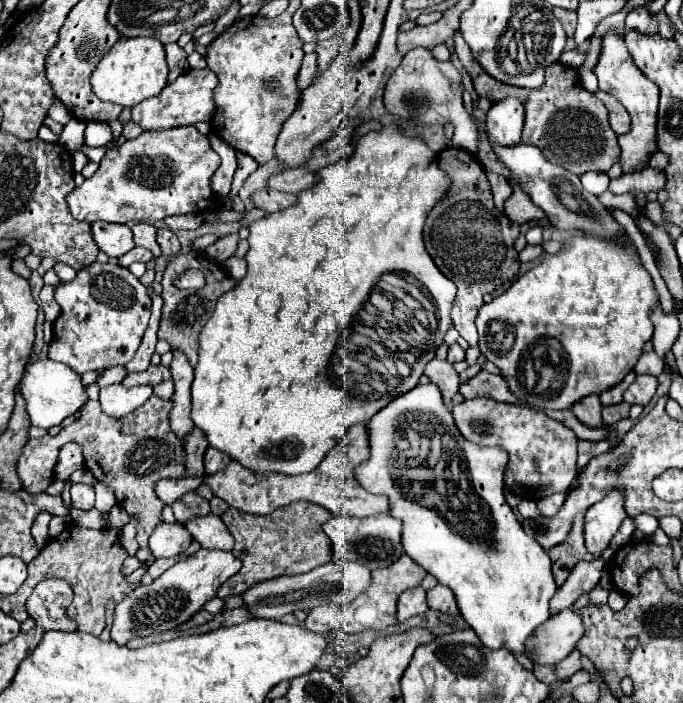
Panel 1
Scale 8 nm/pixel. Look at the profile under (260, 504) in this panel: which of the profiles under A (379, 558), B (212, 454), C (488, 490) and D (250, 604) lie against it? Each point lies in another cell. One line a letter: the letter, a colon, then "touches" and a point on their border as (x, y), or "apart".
A: touches (360, 516)
B: touches (220, 470)
C: touches (362, 464)
D: apart

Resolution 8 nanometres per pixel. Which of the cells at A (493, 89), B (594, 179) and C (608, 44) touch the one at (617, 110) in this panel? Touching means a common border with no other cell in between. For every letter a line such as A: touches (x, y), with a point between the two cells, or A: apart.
A: touches (607, 112)
B: apart
C: touches (623, 106)

